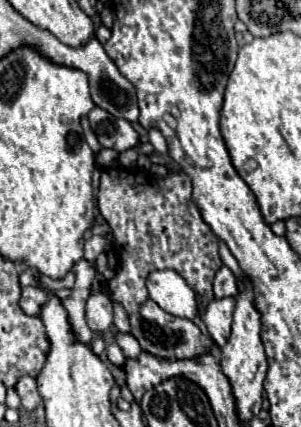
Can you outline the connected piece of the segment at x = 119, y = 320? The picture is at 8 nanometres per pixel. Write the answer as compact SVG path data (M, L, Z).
M115 303L113 307L115 307L115 327L121 333L129 333L129 317L127 317L127 313L123 311L123 307L119 307L119 303Z

